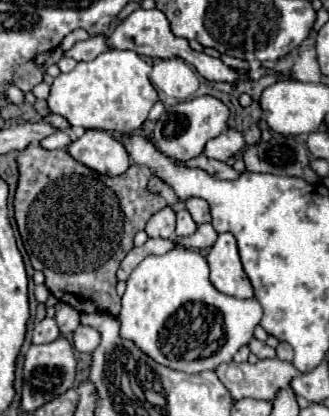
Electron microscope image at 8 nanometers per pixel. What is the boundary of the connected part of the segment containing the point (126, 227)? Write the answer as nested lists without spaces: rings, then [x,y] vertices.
[[[28,146],[18,154],[18,188],[16,188],[16,222],[34,270],[44,274],[48,290],[80,314],[120,314],[120,296],[116,294],[116,272],[124,256],[134,248],[136,232],[144,230],[148,218],[166,206],[166,200],[148,190],[150,172],[132,164],[120,176],[104,176],[74,160],[66,150],[44,150]]]

